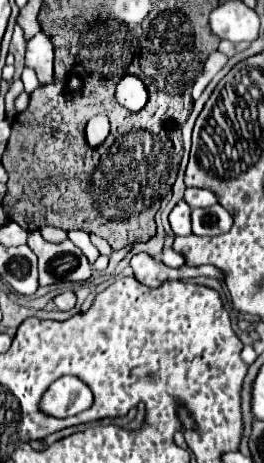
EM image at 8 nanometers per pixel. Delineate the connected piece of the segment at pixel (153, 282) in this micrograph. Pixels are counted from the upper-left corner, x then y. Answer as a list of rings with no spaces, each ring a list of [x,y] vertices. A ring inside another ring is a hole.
[[[139,252],[131,258],[131,268],[135,272],[135,278],[151,288],[159,288],[165,280],[185,280],[185,278],[193,278],[193,276],[211,276],[211,278],[223,278],[223,274],[213,268],[213,266],[199,266],[199,268],[189,268],[189,266],[181,266],[181,268],[169,268],[163,262],[151,258],[145,252]]]

